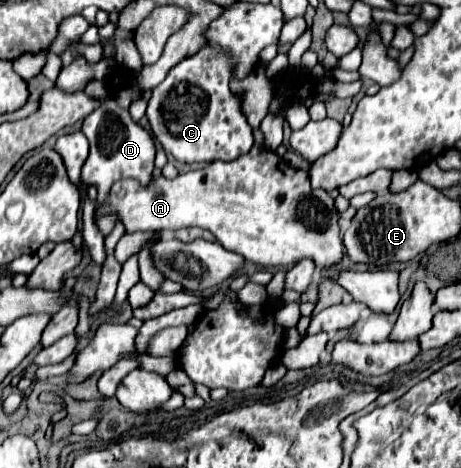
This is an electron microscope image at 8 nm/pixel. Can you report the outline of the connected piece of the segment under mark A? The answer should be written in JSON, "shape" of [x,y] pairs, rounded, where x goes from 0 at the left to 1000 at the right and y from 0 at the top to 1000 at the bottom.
{"shape":[[[549,314],[540,327],[497,348],[466,344],[440,361],[393,370],[380,382],[332,378],[319,400],[302,395],[293,382],[262,382],[236,404],[232,425],[210,438],[202,468],[210,472],[228,459],[249,459],[249,468],[267,476],[271,498],[436,485],[458,494],[471,506],[471,519],[479,519],[488,532],[518,541],[531,549],[531,558],[570,571],[627,571],[662,549],[675,549],[688,571],[701,575],[735,562],[735,553],[748,545],[740,494],[731,481],[735,455],[722,442],[722,425],[709,417],[709,408],[675,404],[670,374],[662,365],[627,357],[601,327],[570,314]]]}

